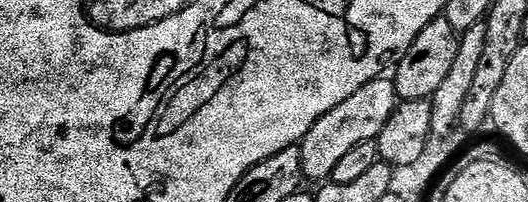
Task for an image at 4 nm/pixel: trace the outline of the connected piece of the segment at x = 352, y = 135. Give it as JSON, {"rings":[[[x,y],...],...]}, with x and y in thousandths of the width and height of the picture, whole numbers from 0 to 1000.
{"rings":[[[723,381],[706,391],[695,421],[688,421],[688,441],[680,441],[665,480],[657,480],[657,500],[650,500],[642,520],[634,520],[634,540],[627,540],[627,559],[619,559],[598,609],[597,624],[570,693],[566,723],[570,733],[570,856],[580,891],[608,886],[600,896],[616,896],[625,881],[634,837],[634,817],[642,817],[642,792],[663,738],[672,738],[672,718],[688,718],[689,708],[705,708],[712,693],[720,649],[733,619],[733,599],[741,584],[742,559],[754,530],[756,495],[752,480],[752,416],[742,386]]]}

